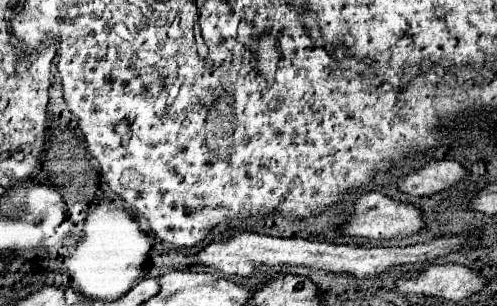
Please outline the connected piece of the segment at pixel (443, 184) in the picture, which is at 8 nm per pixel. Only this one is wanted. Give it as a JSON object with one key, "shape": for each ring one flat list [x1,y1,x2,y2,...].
{"shape":[[453,160,429,162,427,166,411,172,399,180,399,188,413,196,431,196,459,184,467,176,467,170]]}

